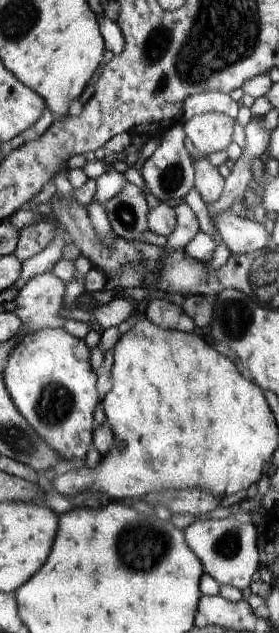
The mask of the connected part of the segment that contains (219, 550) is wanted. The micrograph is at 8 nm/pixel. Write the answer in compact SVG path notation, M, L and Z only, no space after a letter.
M234 515L226 518L209 520L197 519L184 530L188 547L203 565L203 570L210 574L220 585L231 585L241 592L252 583L252 574L262 567L258 560L258 531L252 522L240 522Z

